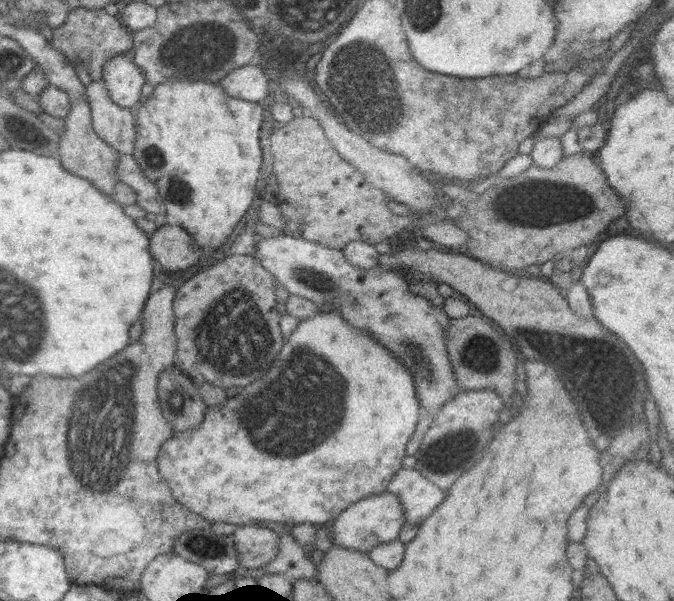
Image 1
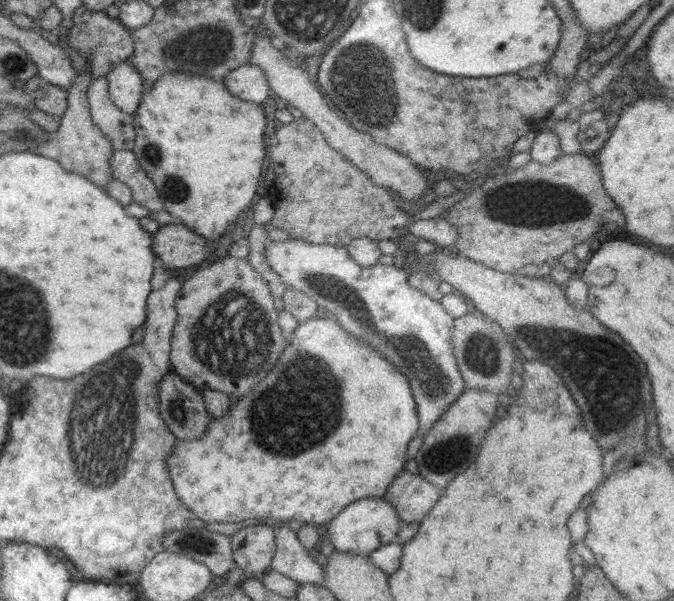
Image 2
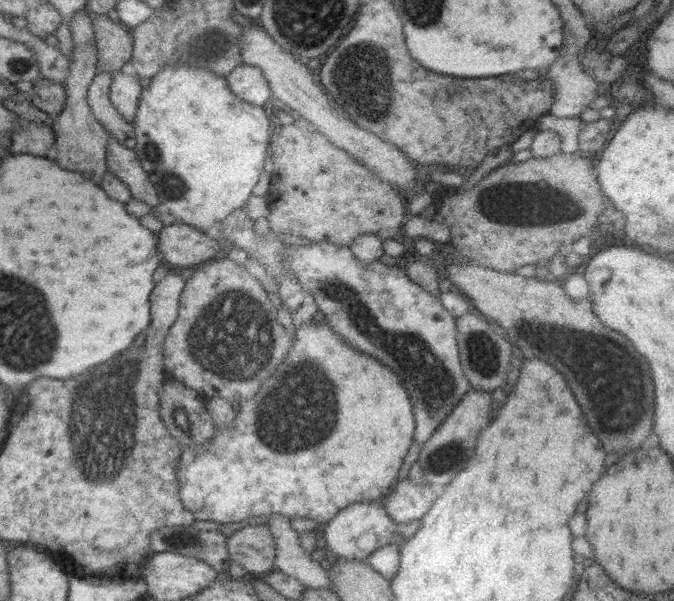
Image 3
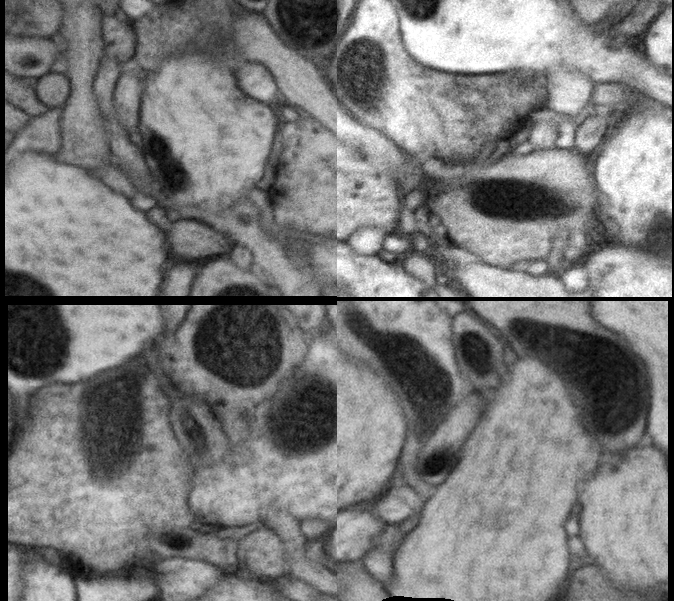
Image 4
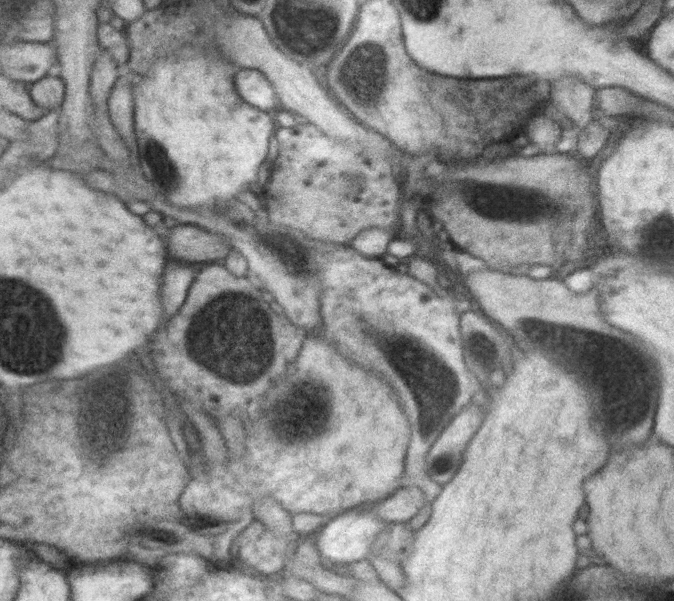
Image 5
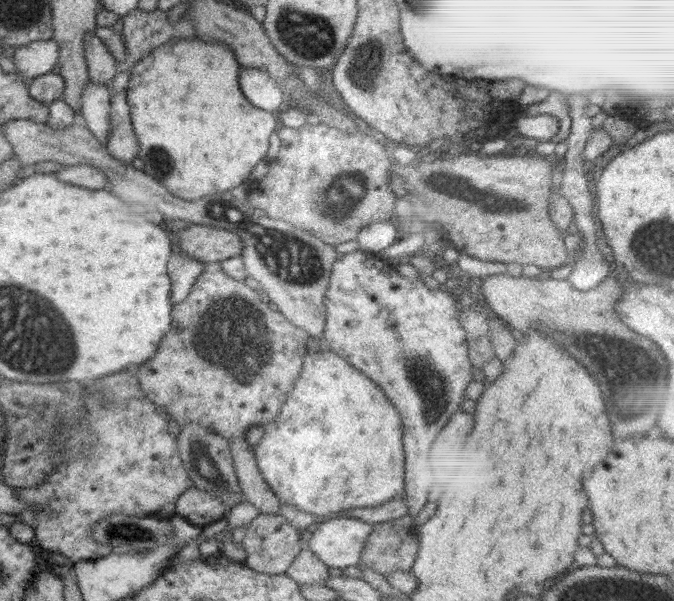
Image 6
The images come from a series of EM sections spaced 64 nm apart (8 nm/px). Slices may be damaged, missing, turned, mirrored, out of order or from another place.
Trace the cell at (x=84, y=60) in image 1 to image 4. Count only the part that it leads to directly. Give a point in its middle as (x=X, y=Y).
(x=119, y=39)

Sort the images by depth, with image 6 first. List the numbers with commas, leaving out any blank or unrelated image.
6, 5, 4, 3, 2, 1

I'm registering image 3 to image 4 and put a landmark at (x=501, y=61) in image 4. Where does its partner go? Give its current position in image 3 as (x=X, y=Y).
(x=504, y=65)

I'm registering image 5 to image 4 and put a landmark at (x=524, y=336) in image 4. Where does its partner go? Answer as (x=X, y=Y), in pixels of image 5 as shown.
(x=531, y=336)

